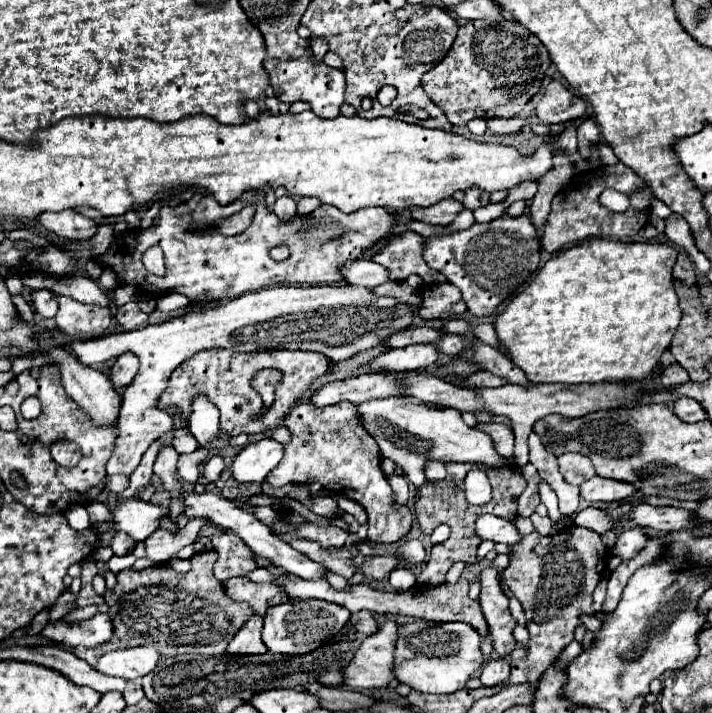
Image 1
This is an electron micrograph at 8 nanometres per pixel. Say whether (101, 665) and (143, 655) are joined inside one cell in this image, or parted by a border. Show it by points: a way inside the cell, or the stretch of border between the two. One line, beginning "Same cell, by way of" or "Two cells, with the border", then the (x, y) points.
Same cell, by way of (122, 657)

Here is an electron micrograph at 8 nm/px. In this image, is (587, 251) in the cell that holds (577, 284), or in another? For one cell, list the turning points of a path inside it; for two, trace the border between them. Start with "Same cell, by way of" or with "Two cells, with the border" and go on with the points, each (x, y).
Same cell, by way of (577, 279)

